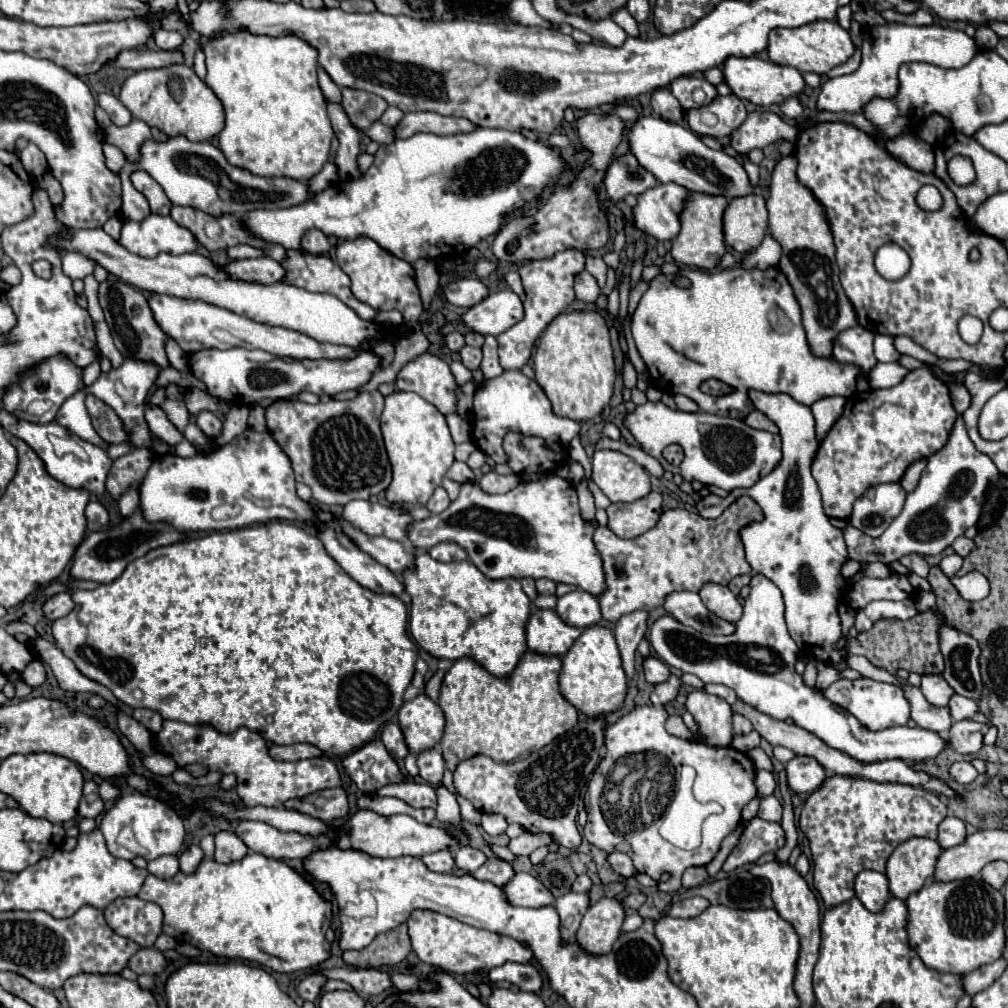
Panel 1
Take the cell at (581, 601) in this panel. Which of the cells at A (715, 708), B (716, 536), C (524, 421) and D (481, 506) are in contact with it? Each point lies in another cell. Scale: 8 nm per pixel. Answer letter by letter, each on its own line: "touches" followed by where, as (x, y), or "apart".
A: apart
B: touches (599, 608)
C: apart
D: touches (587, 592)

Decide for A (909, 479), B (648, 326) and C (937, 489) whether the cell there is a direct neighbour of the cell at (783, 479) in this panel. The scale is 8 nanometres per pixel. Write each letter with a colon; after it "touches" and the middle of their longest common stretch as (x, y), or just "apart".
A: apart
B: touches (773, 393)
C: touches (845, 545)

